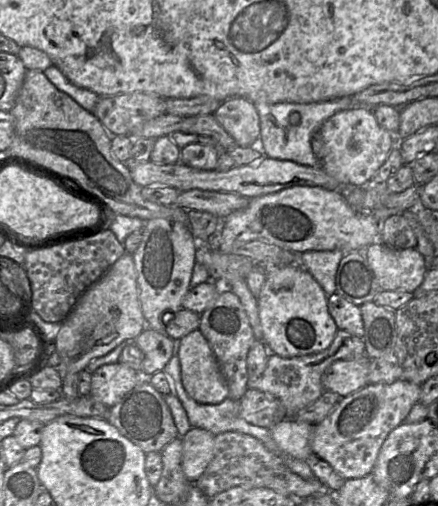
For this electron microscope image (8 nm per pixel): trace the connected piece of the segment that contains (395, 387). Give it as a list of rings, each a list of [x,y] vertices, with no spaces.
[[[395,381],[391,384],[368,384],[341,398],[330,414],[314,425],[310,441],[312,452],[345,480],[370,475],[389,433],[402,424],[413,406],[419,403],[420,394],[420,385]]]

